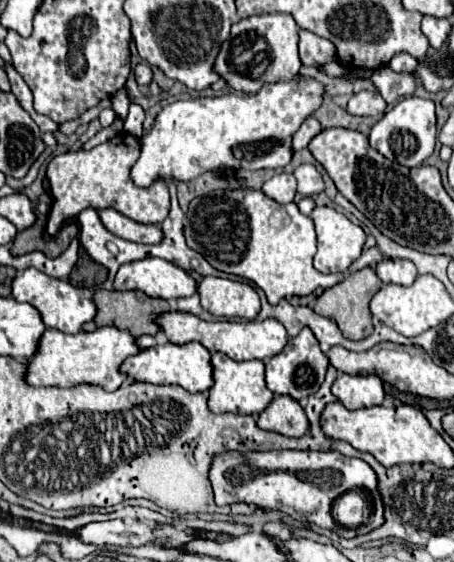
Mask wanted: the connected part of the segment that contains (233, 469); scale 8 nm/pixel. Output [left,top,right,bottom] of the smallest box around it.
[209,451,385,537]

